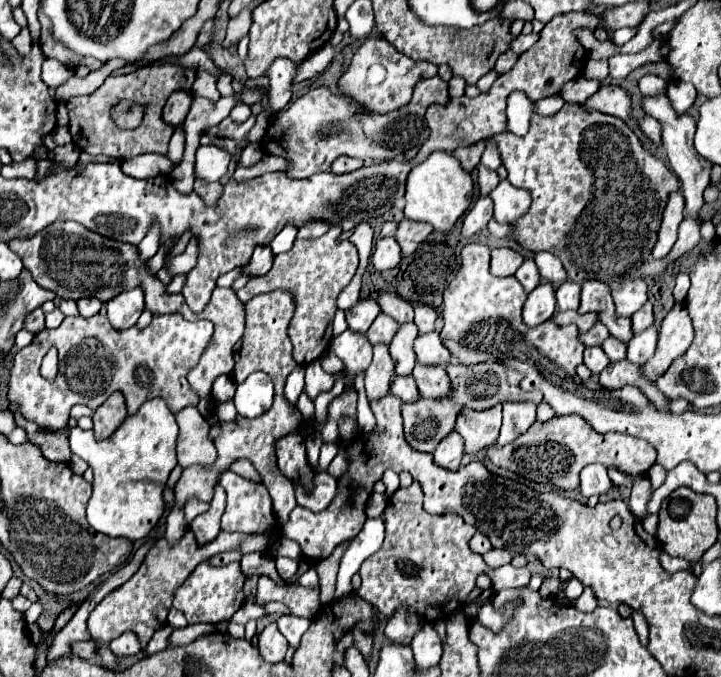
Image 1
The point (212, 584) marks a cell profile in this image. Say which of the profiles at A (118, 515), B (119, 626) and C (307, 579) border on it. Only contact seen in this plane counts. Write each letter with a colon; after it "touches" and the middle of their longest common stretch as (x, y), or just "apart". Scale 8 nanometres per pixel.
A: apart
B: touches (185, 579)
C: apart

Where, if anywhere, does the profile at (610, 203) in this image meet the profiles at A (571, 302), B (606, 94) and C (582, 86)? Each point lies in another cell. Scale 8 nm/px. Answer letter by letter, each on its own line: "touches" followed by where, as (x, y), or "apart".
A: touches (574, 281)
B: touches (603, 113)
C: touches (574, 103)

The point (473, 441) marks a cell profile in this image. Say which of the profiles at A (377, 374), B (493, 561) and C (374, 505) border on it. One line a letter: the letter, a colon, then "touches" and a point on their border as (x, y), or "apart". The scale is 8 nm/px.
A: apart
B: apart
C: apart

